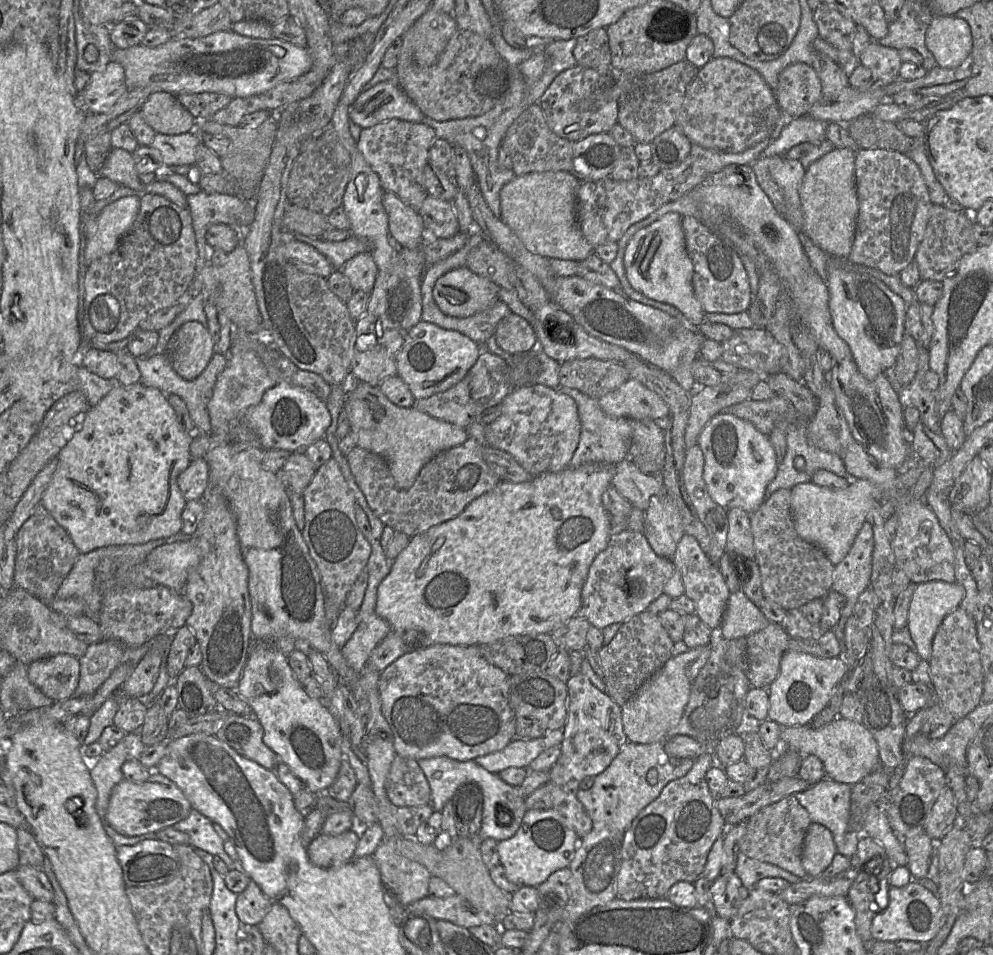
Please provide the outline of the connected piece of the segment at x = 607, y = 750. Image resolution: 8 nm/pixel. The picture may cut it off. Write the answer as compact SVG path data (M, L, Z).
M581 672L570 676L566 685L568 689L568 715L562 729L563 741L560 745L561 755L549 771L549 784L552 785L552 808L564 817L568 827L581 839L592 830L593 823L577 798L580 783L586 777L596 777L602 773L610 765L628 739L623 729L622 708L607 693L597 689Z

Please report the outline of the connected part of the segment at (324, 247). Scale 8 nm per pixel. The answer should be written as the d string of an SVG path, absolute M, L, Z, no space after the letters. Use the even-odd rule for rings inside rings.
M293 233L297 240L315 247L334 267L334 271L341 270L345 263L361 252L371 251L372 244L366 239L350 236L342 241L327 241L321 237L307 236Z

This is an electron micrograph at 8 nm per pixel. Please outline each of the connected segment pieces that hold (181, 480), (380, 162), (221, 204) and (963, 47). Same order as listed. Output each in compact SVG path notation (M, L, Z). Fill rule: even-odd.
M205 458L193 460L177 479L186 502L203 498L208 488L209 465Z
M390 119L362 130L358 150L371 169L379 176L385 191L397 195L418 211L429 195L423 181L425 166L429 163L429 149L438 138L433 128L424 124Z
M201 191L187 196L187 202L199 253L198 273L211 262L213 247L206 239L208 228L218 223L232 228L248 228L255 219L255 201L245 200L236 195Z
M935 16L926 29L925 43L939 67L956 68L971 53L971 30L961 18Z

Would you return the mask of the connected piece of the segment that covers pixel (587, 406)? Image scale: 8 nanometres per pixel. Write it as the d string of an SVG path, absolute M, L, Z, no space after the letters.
M559 386L555 390L573 398L577 404L581 423L579 443L567 467L578 468L592 462L616 464L628 459L628 452L633 437L632 419L607 415L601 410L597 399L576 389Z

